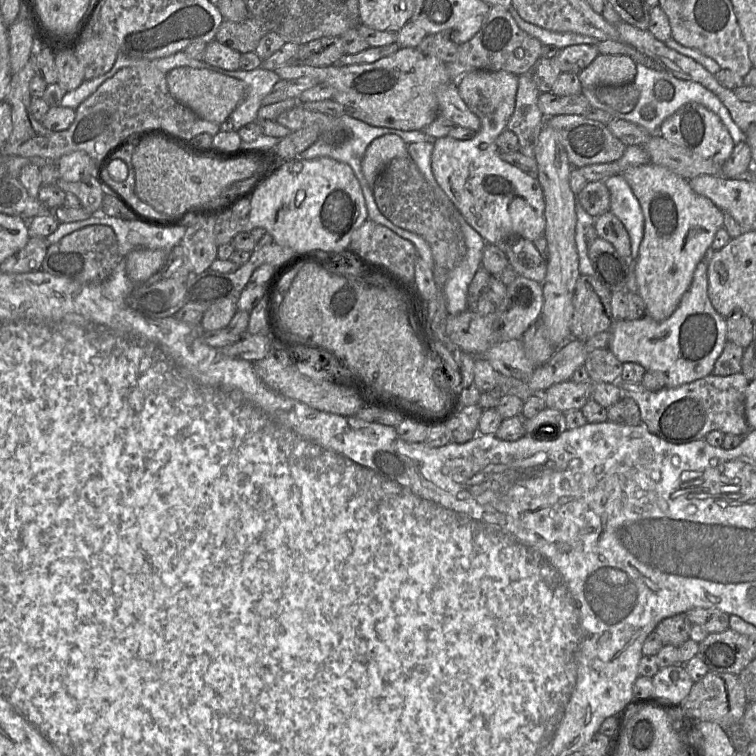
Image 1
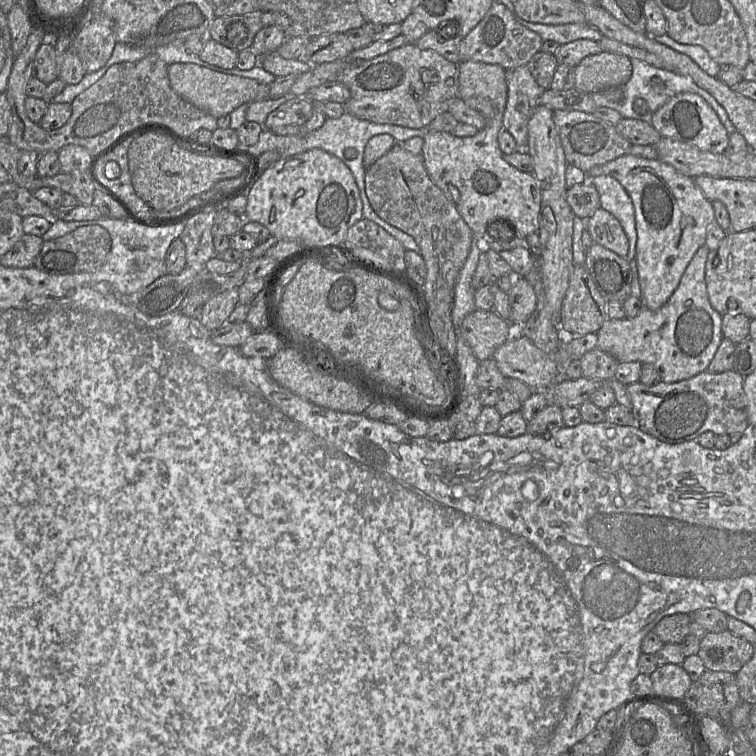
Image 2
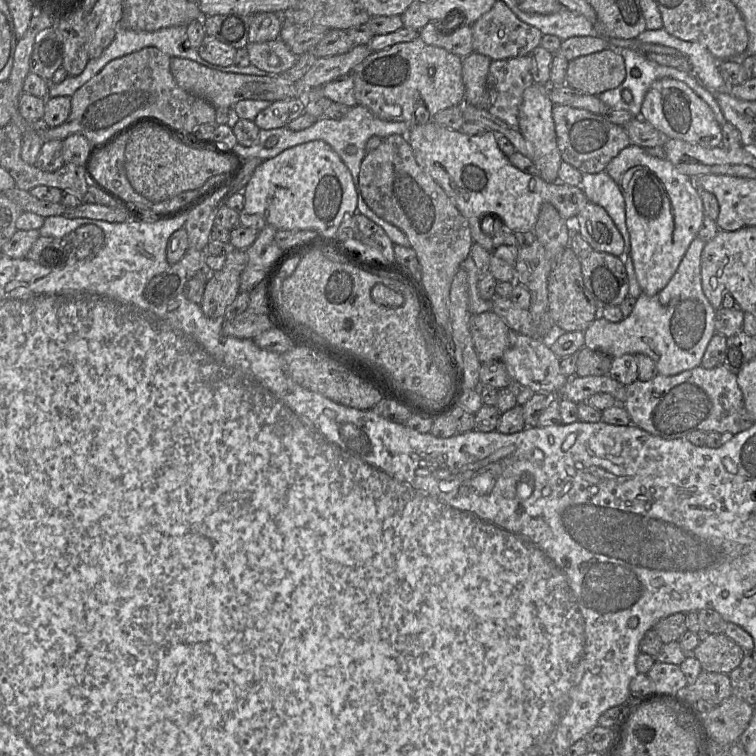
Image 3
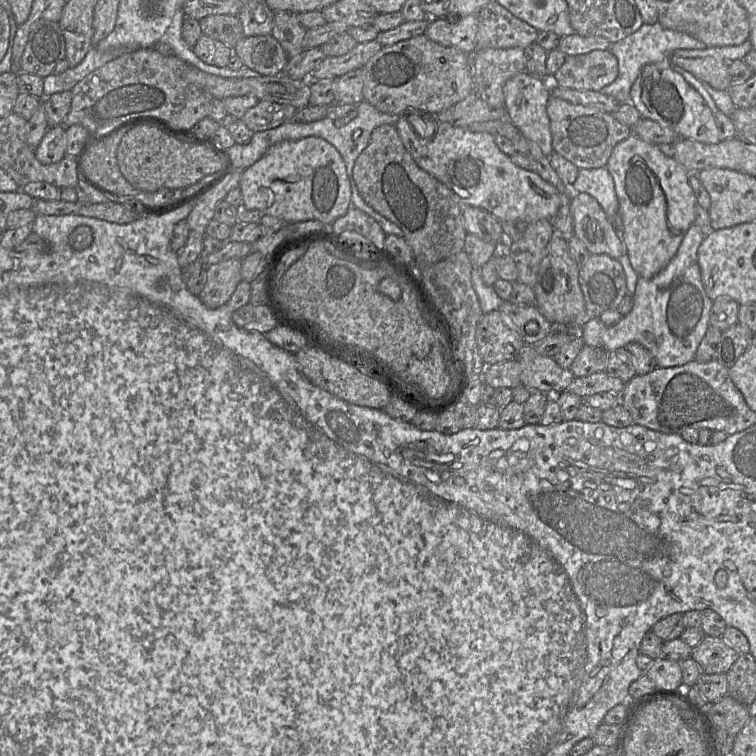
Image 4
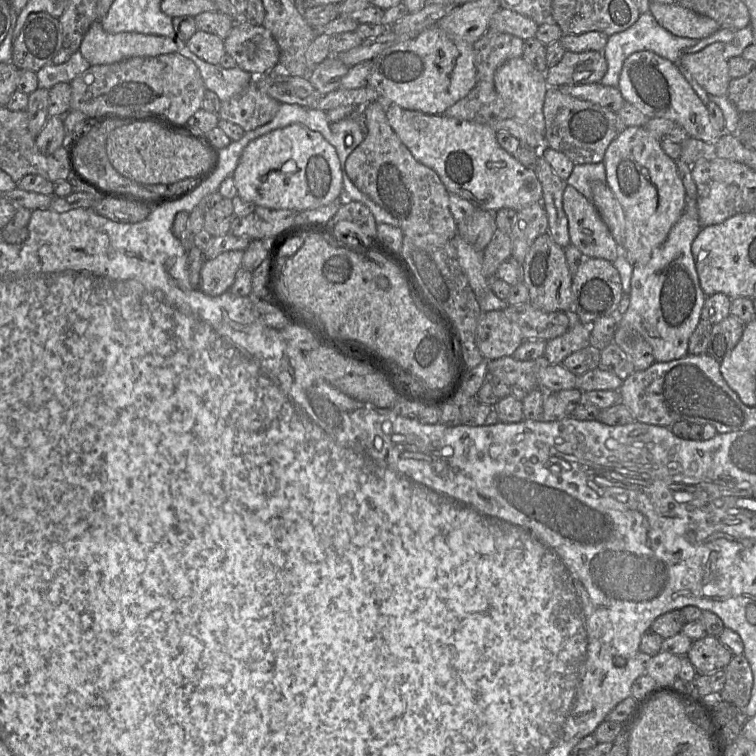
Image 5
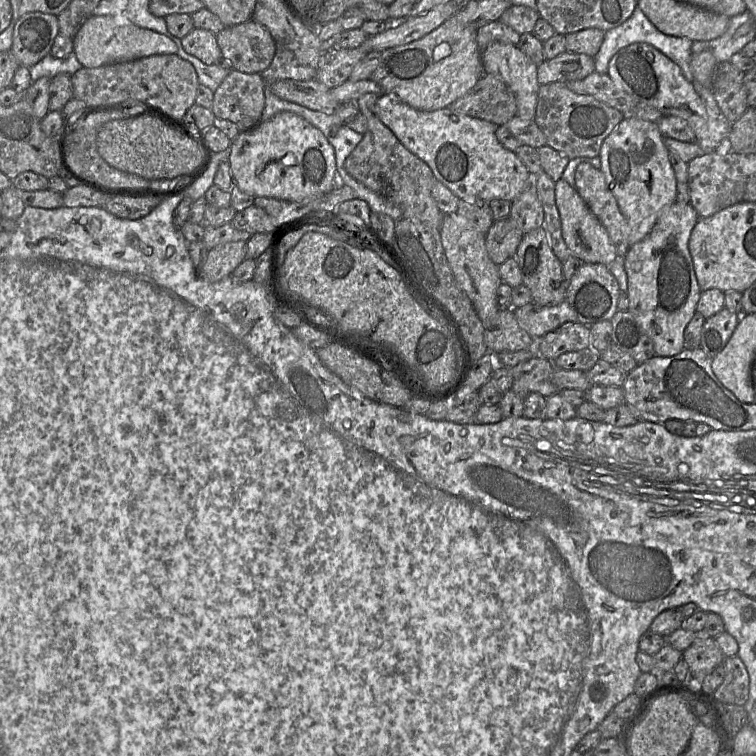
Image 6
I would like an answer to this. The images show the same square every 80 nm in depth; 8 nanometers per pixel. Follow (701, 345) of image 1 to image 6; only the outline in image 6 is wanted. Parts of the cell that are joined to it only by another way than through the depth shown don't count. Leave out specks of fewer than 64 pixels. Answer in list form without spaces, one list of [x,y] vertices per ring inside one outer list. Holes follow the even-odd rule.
[[[676,200],[661,210],[648,235],[631,245],[624,256],[628,311],[653,341],[657,356],[671,357],[684,350],[684,330],[696,312],[701,289],[688,242],[698,220],[699,216],[690,203]]]

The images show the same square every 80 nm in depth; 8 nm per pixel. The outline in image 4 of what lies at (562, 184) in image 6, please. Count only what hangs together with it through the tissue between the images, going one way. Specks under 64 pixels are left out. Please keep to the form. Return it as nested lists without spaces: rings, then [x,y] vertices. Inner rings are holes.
[[[572,192],[569,205],[573,234],[584,243],[590,254],[607,254],[614,259],[619,259],[622,255],[622,241],[599,203],[586,193]]]

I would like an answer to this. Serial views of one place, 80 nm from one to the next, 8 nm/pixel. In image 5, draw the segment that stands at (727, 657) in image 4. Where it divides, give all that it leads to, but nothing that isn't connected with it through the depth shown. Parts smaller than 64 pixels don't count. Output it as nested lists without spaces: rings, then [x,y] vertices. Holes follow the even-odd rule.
[[[706,635],[693,641],[686,656],[693,664],[697,675],[707,675],[725,669],[734,655],[718,637]]]

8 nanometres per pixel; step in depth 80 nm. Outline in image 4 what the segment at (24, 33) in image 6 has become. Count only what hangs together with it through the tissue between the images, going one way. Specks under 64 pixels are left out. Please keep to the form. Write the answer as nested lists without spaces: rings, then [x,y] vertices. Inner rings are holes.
[[[45,19],[34,22],[20,61],[20,70],[44,78],[51,75],[57,63],[64,58],[65,39],[59,22]]]

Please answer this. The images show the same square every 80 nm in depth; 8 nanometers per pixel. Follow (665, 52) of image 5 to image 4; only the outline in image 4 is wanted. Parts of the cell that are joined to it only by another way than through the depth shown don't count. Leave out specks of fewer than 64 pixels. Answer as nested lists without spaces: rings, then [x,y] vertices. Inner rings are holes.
[[[659,21],[655,24],[644,23],[639,30],[626,38],[611,43],[609,50],[618,60],[618,77],[610,85],[604,87],[601,92],[615,98],[620,104],[624,104],[622,88],[627,87],[627,81],[633,76],[638,77],[642,68],[651,63],[670,62],[670,56],[674,55],[676,49],[704,49],[707,45],[692,35],[668,29]]]

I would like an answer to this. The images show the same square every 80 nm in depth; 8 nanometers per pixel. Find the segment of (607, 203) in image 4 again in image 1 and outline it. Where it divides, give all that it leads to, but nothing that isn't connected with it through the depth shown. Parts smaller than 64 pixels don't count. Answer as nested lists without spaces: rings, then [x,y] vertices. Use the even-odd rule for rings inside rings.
[[[620,175],[604,180],[610,192],[610,211],[623,223],[631,241],[631,258],[637,259],[644,236],[644,215],[631,187]]]

